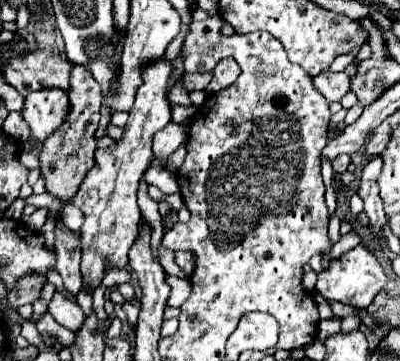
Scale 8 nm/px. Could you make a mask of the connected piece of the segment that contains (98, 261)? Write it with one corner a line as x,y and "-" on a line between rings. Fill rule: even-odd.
166,57
156,61
148,61
142,65
142,85
136,91
134,107
130,109
128,123
124,125
122,141
116,143
116,149
96,149
96,165
90,171
74,195
74,199
62,202
47,192
32,194
26,203
35,207
46,207
52,214
60,212
64,206
74,205
84,213
82,235
82,279
84,285
96,289
104,277
106,261
124,269
128,265
128,251
138,237
140,225
140,209
136,203
138,181
152,161
152,137
156,131
164,129
170,123
170,101
166,97
166,87
172,77
174,63

